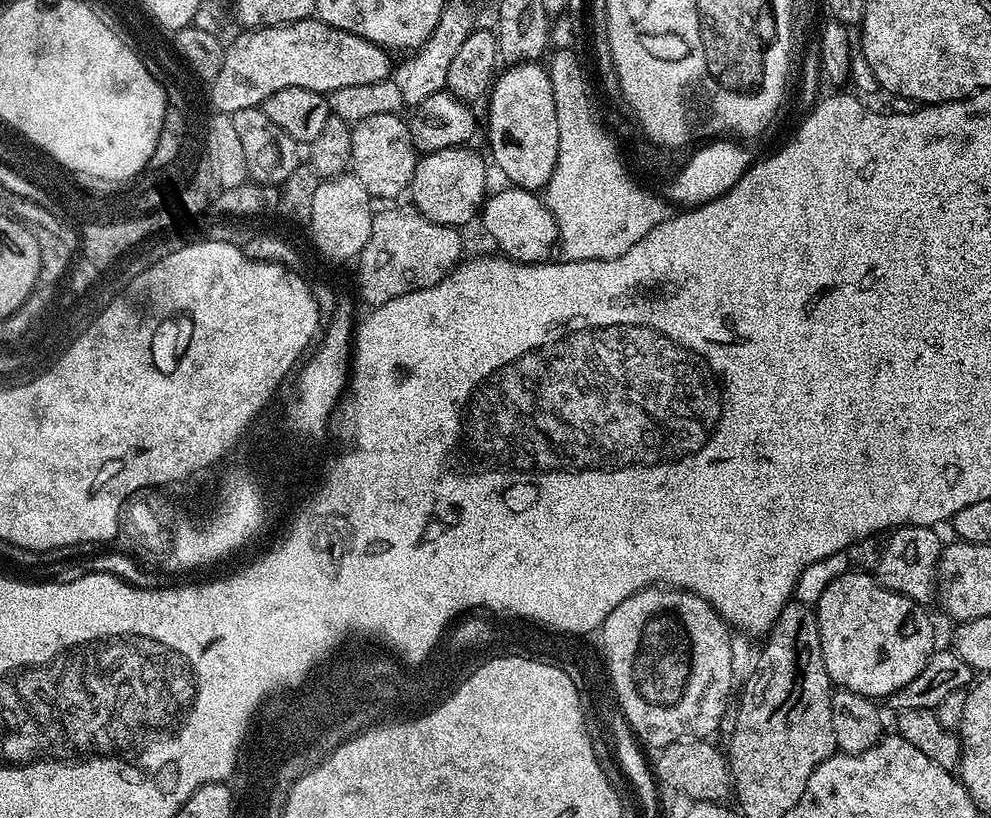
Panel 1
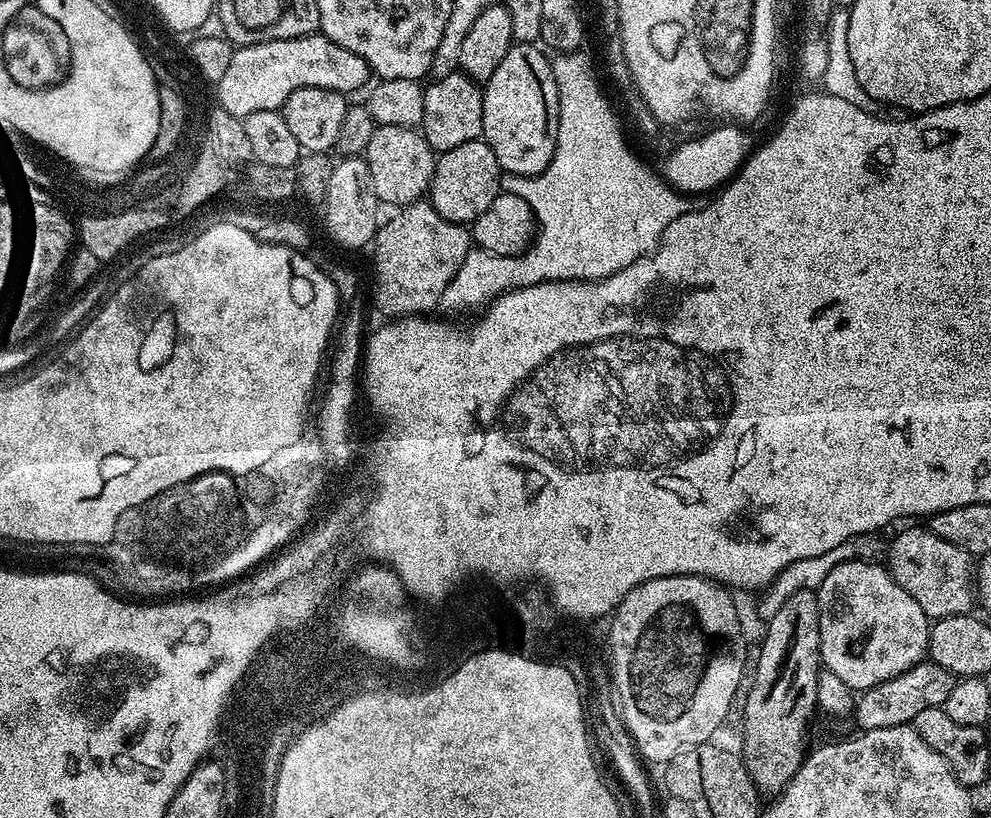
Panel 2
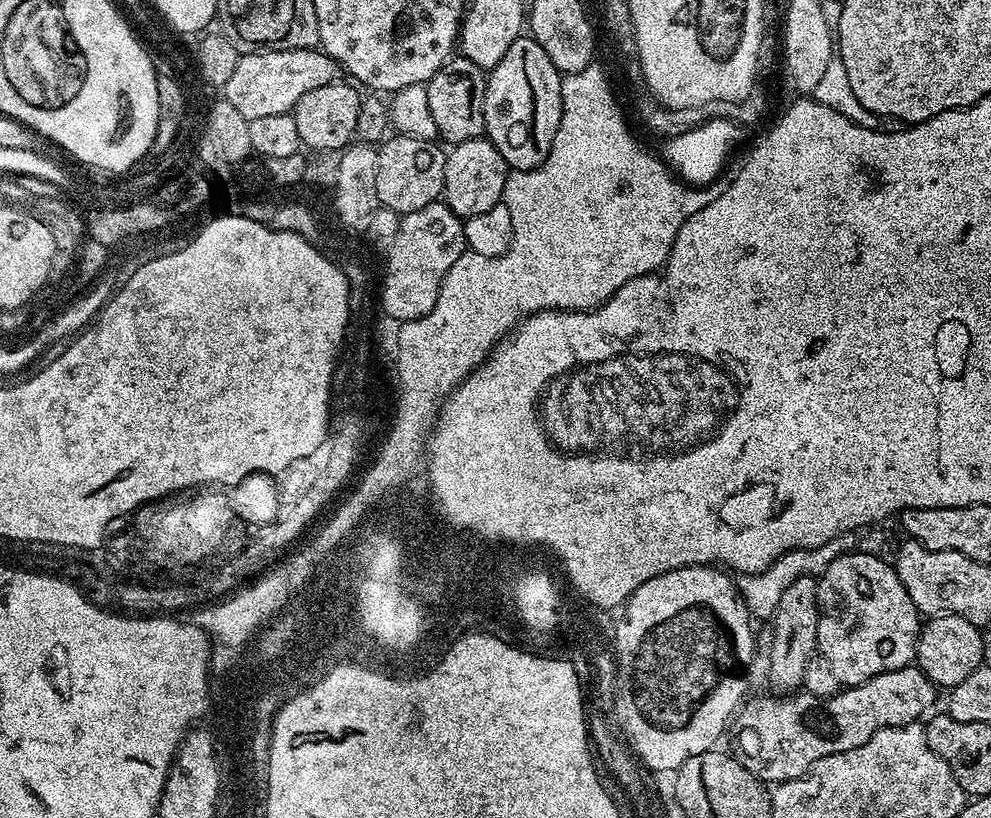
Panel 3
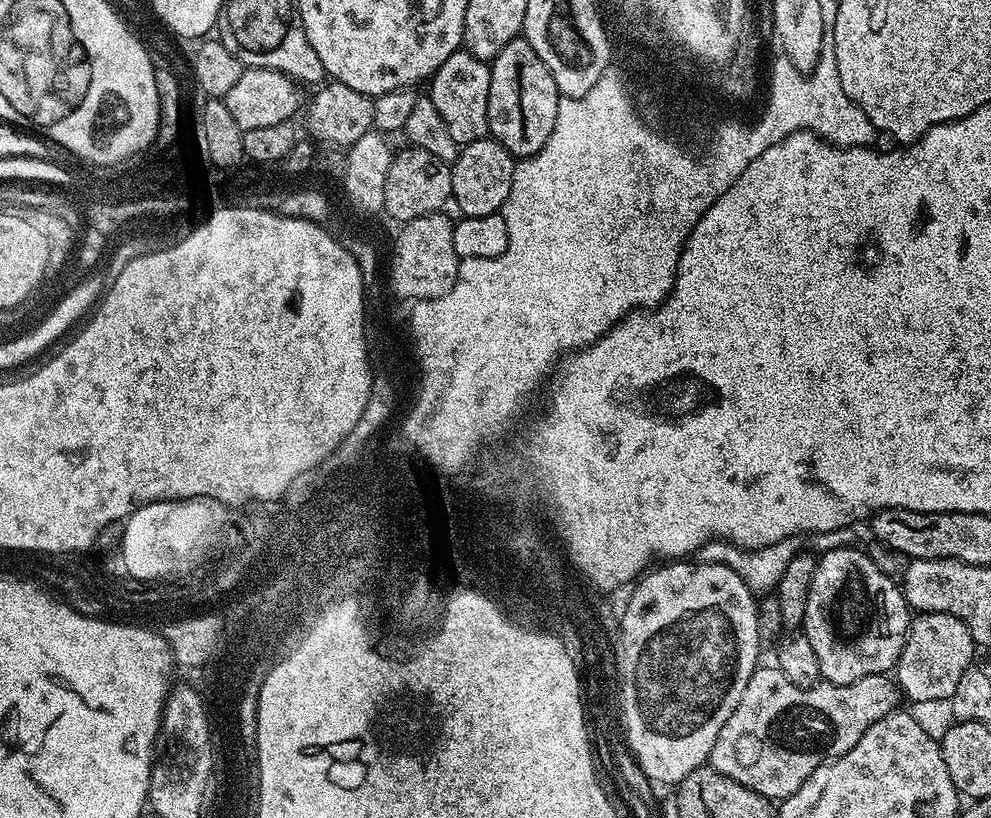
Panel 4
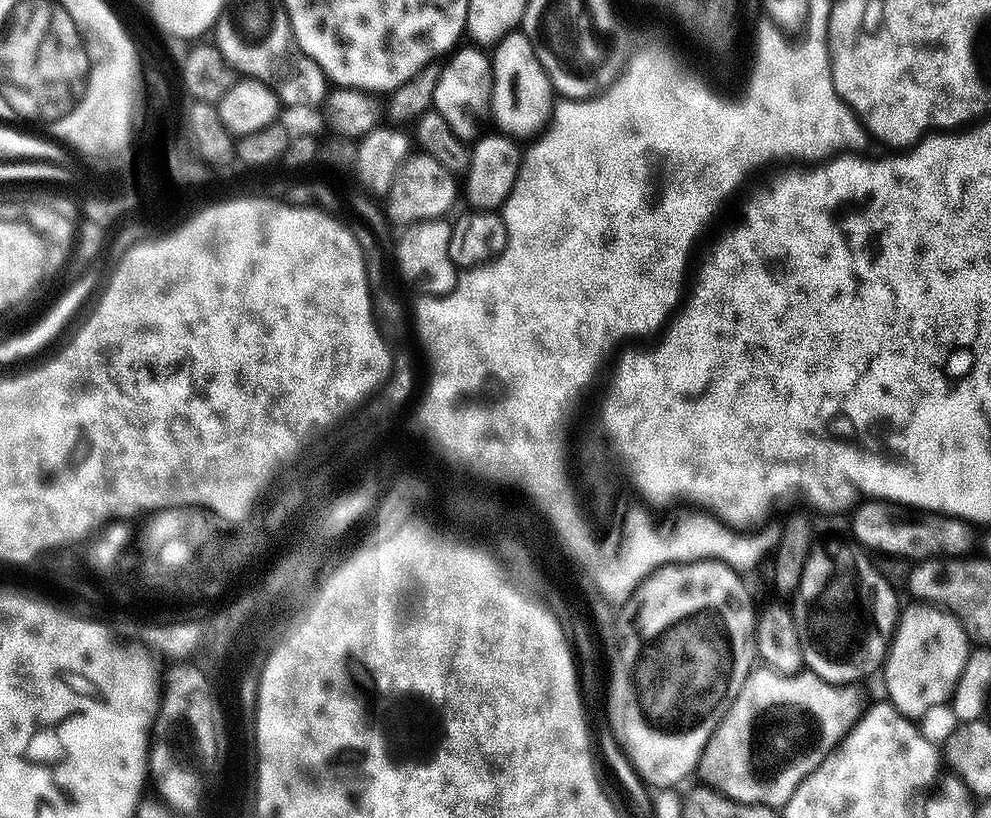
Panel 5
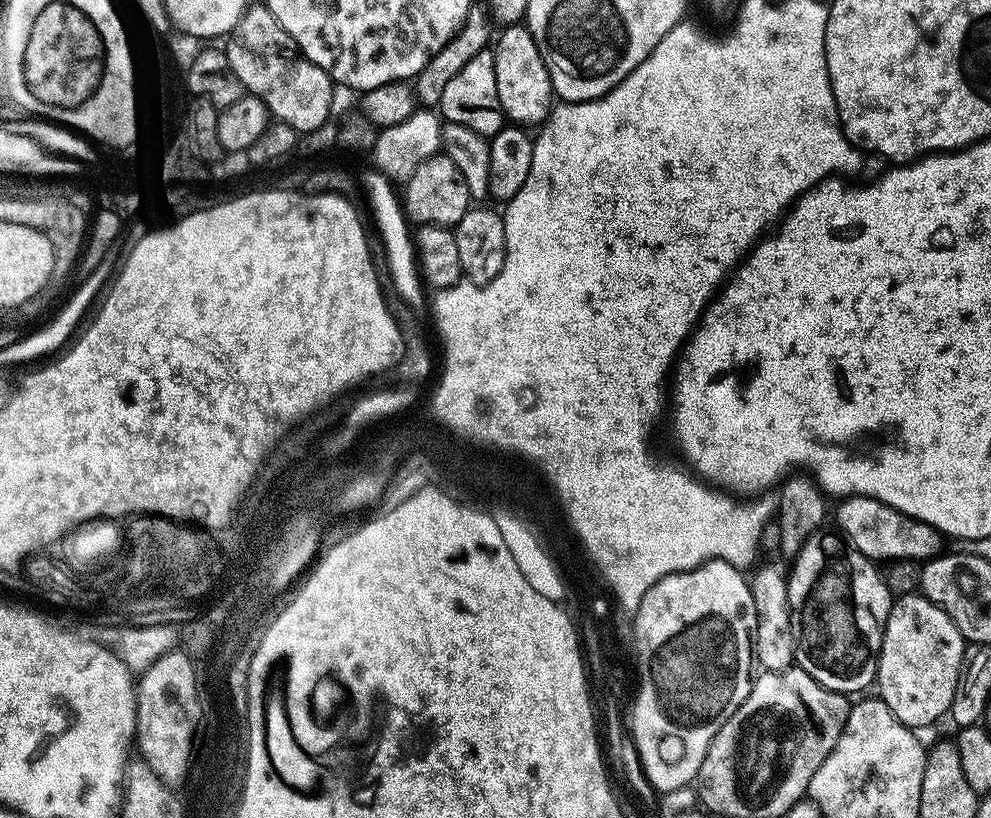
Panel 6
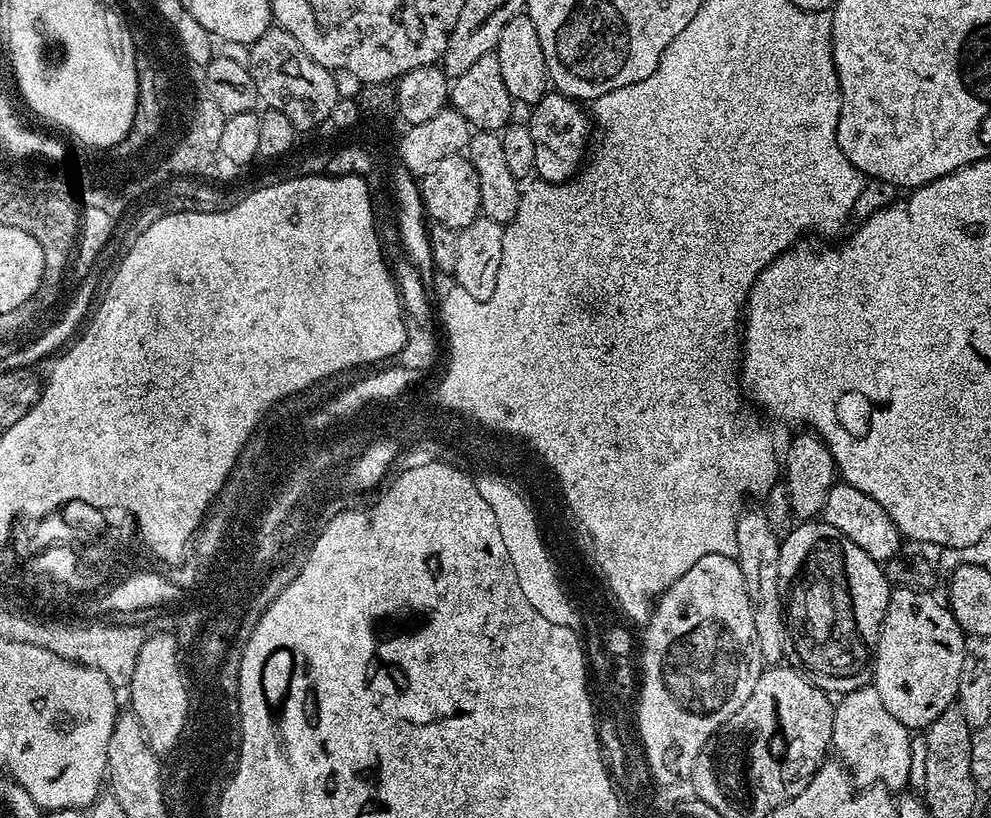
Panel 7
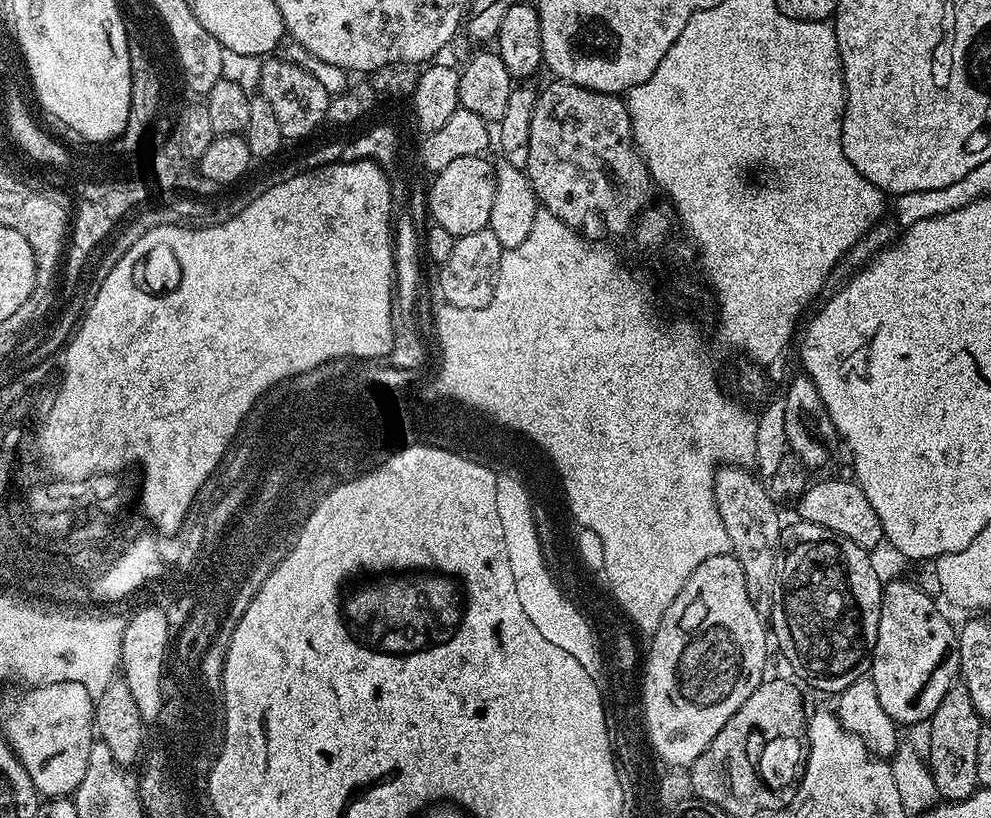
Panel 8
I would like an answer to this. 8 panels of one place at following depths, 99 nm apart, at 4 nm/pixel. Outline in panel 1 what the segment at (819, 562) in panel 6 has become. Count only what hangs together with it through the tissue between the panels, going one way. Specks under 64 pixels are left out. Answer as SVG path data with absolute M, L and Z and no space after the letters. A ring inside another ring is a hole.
M849 570L815 604L822 658L833 685L869 698L890 698L906 682L922 674L922 666L937 651L936 628L925 609L908 596L877 582L875 575Z

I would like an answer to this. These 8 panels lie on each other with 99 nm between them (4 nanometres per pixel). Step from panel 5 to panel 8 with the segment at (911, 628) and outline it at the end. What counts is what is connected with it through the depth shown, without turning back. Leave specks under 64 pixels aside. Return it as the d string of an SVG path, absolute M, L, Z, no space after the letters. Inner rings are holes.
M892 580L883 585L880 594L880 617L878 618L878 638L874 642L874 650L872 651L872 667L870 669L870 678L874 682L874 690L878 690L878 702L882 702L882 710L886 710L886 714L890 714L890 718L895 720L897 725L904 724L920 724L928 722L938 704L942 702L942 698L946 697L946 692L950 690L953 684L957 683L960 675L960 638L957 629L952 628L952 624L946 617L940 613L940 608L936 605L937 601L933 597L924 593L921 588L916 587L915 583L904 580Z

